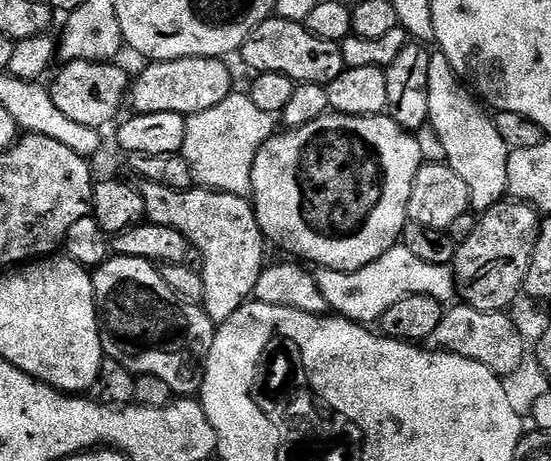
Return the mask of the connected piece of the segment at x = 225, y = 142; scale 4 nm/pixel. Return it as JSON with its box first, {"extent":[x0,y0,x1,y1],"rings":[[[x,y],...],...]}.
{"extent":[182,94,277,197],"rings":[[[247,94],[227,96],[218,102],[218,106],[210,106],[210,110],[187,117],[182,154],[186,162],[190,162],[193,181],[199,187],[210,188],[214,192],[247,197],[252,191],[254,158],[277,128],[277,117],[266,110],[258,110]]]}

